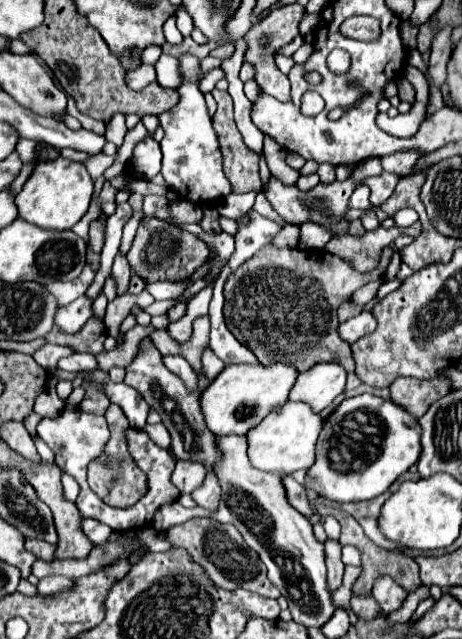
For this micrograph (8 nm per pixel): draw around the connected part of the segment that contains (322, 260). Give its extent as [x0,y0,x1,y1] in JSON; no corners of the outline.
[225,245,393,373]

